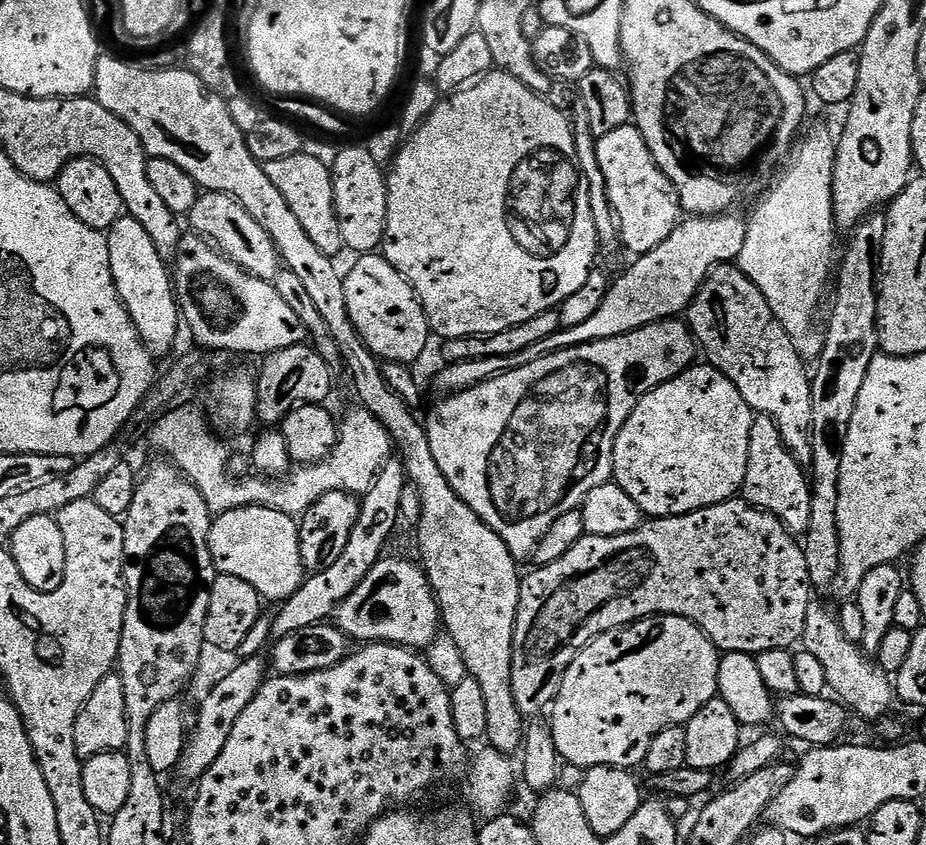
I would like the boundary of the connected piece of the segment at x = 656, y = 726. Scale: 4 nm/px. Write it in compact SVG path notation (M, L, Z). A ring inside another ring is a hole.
M647 616L645 620L637 620L634 624L629 624L627 628L615 628L598 638L594 638L581 650L570 662L566 674L562 678L562 686L558 690L555 700L550 705L552 720L550 727L554 734L554 746L556 754L565 765L573 764L579 770L597 768L598 766L610 766L611 768L627 768L636 770L641 767L646 758L646 750L650 750L650 742L662 730L675 728L687 724L706 702L717 699L718 696L718 670L722 656L715 646L706 638L706 634L698 626L694 626L686 618L681 616Z

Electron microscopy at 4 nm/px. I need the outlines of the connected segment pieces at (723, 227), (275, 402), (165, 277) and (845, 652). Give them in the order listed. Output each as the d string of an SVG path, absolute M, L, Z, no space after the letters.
M731 212L721 213L719 216L690 216L683 219L661 246L656 246L646 255L637 257L628 270L617 279L613 279L602 305L598 306L589 321L582 322L579 326L560 329L550 338L536 342L520 350L518 354L447 364L441 367L442 370L435 376L435 388L442 394L464 392L481 384L482 381L491 380L512 369L520 369L530 362L557 353L560 349L620 337L622 334L641 329L644 325L653 324L658 320L673 319L685 313L713 268L717 264L733 263L739 259L745 241L747 221L736 215Z
M299 344L274 352L263 364L264 369L256 380L256 415L264 426L279 425L294 409L304 404L323 405L324 399L332 392L333 369L316 353L315 347Z
M123 215L114 222L114 226L107 229L108 249L110 250L110 270L114 278L114 286L118 290L120 300L126 306L142 342L148 348L148 353L153 358L161 358L176 344L176 335L182 332L182 317L180 305L176 298L176 289L172 287L172 274L169 265L158 254L158 249L154 246L154 241L150 239L150 234L130 215Z
M813 602L808 607L802 648L803 651L814 654L818 662L822 662L828 688L836 691L836 696L853 713L856 711L862 719L876 720L875 722L883 721L889 715L888 707L894 704L893 677L886 670L882 670L875 659L865 655L860 644L851 644L844 637L840 617L835 611L827 612L820 602Z

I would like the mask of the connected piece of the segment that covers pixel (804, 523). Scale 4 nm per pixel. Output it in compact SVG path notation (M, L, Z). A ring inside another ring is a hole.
M757 415L750 426L750 458L742 496L755 508L774 514L793 534L803 534L810 526L812 486L809 477L790 450L786 450L778 426L768 416Z

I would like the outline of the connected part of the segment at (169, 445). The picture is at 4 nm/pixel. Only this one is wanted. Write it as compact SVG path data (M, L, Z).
M359 406L345 420L339 421L340 439L334 446L334 450L327 460L315 466L296 466L291 469L289 475L283 477L282 482L269 482L264 478L256 480L244 480L239 484L234 477L228 476L228 448L220 444L216 436L212 436L213 425L200 412L195 412L195 407L184 407L180 411L171 411L164 417L156 421L155 428L152 429L150 440L156 443L156 448L160 452L172 452L171 459L178 462L178 467L191 484L195 484L196 489L204 494L204 500L209 508L213 510L227 510L229 508L244 508L248 504L261 504L267 508L278 508L283 510L287 516L299 518L304 515L306 509L314 506L318 498L322 498L324 492L351 492L353 494L365 494L371 490L373 477L378 475L381 463L390 456L390 441L388 431L370 414L366 409Z

